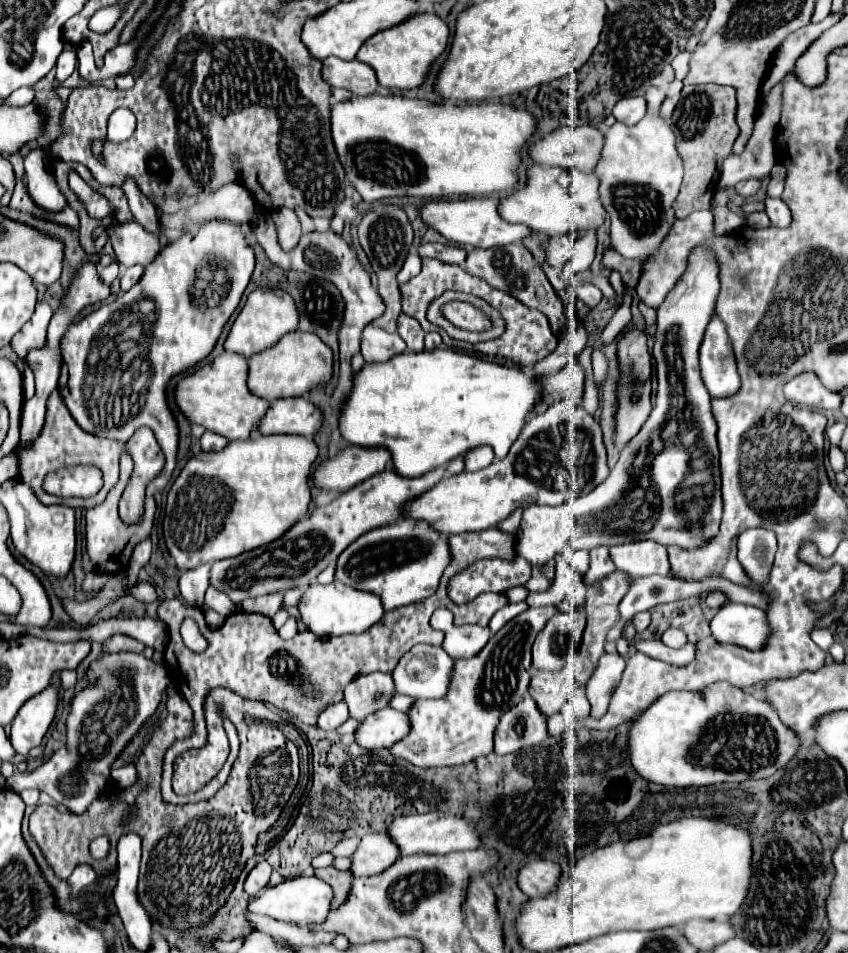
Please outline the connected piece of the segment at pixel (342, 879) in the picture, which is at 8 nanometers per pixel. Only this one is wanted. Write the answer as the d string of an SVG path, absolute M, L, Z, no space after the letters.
M325 868L325 870L315 870L315 876L323 878L325 882L329 882L329 886L333 886L333 904L335 904L335 908L345 902L347 892L349 892L351 882L353 882L353 878L347 872Z

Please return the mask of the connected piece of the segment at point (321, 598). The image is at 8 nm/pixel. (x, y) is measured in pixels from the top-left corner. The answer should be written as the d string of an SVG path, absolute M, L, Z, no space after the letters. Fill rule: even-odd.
M341 582L331 584L309 584L299 600L299 618L319 638L331 638L341 634L359 634L365 632L369 626L383 618L383 606L379 596L367 594L361 590L353 590L343 586Z

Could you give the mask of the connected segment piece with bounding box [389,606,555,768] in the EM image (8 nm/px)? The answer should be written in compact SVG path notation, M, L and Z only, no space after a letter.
M555 606L529 608L495 632L477 656L457 658L447 694L435 700L417 698L407 712L411 722L409 734L401 742L395 742L389 752L421 768L459 766L489 756L493 752L493 734L499 716L517 706L527 694L531 646L553 614Z

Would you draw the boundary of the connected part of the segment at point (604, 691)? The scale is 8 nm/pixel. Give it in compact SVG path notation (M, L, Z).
M603 654L593 676L587 682L587 700L591 704L591 718L601 718L607 712L613 690L619 686L625 660L619 654Z

